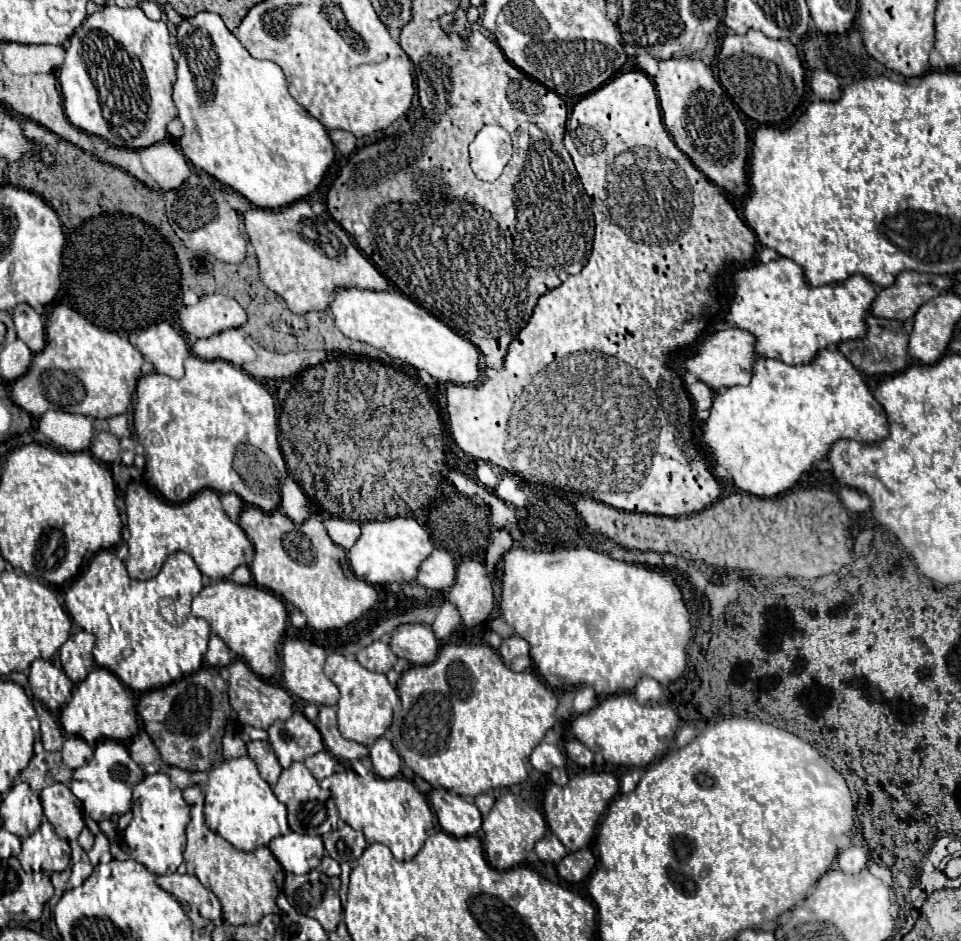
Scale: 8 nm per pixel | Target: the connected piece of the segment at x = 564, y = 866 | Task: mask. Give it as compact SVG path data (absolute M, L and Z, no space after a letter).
M580 849L574 853L568 853L558 865L556 871L560 877L564 877L570 883L580 883L586 879L596 865L596 857L592 855L590 849Z

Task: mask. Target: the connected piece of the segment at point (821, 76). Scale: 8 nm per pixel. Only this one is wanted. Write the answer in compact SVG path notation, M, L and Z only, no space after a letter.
M816 69L810 75L810 89L816 97L824 99L824 101L836 101L836 97L840 97L840 83L836 81L836 77L828 71Z

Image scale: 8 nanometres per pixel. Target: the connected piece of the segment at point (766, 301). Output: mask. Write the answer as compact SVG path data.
M774 259L770 263L750 263L742 267L732 269L732 303L726 311L726 321L738 329L750 331L756 337L754 351L760 357L774 357L788 365L804 365L812 361L812 357L830 345L838 345L842 341L850 341L856 337L864 337L866 325L864 315L870 309L870 303L876 297L876 289L870 281L866 281L862 275L852 275L852 287L848 281L844 283L830 283L822 287L808 287L804 283L804 277L800 273L800 267L786 259Z

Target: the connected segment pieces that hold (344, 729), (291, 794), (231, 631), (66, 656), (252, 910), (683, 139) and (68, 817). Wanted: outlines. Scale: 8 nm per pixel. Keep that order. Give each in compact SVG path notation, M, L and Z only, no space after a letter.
M340 653L328 655L324 673L338 685L340 701L336 705L338 713L338 729L346 739L352 739L364 747L372 747L372 743L386 733L392 723L392 705L398 699L394 687L382 673L368 671L358 661L346 659Z
M292 763L288 769L284 769L274 787L274 793L288 809L288 825L292 831L306 835L324 835L336 829L338 811L334 811L334 799L330 791L320 789L318 781L312 777L312 773L306 769L304 763Z
M220 579L214 585L206 585L194 597L192 615L208 621L212 633L224 639L230 651L244 659L256 675L270 679L276 673L278 645L284 635L288 611L272 591L256 585L238 585L230 579Z
M78 631L68 637L68 641L60 647L60 661L64 673L74 681L82 681L92 669L94 669L94 657L92 657L92 647L94 647L94 633L88 631Z
M192 805L190 815L192 821L186 827L188 843L184 849L184 863L190 875L198 877L204 887L218 895L224 921L230 925L248 925L260 921L266 913L280 913L274 901L284 885L284 869L276 857L272 857L272 851L268 847L260 847L250 853L236 849L206 827L202 805Z
M676 57L664 59L658 63L658 75L654 77L656 93L662 107L664 125L670 131L674 143L692 159L692 163L716 185L724 187L730 193L746 193L746 159L748 159L748 135L746 127L726 91L714 79L714 73L696 57Z
M54 783L40 793L44 818L64 839L76 839L84 829L82 805L78 797L64 785Z

